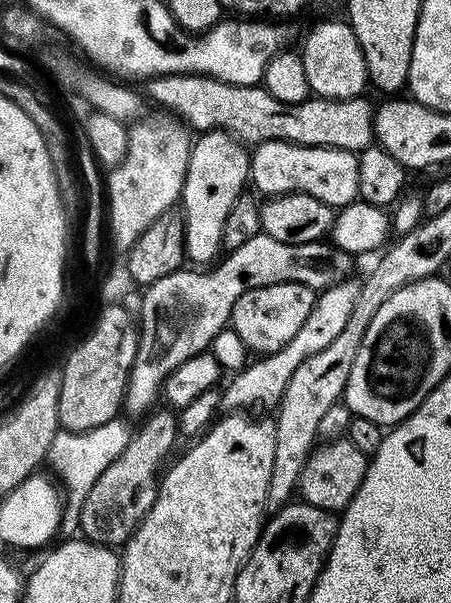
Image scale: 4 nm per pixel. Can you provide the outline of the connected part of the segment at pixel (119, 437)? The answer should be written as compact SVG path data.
M115 417L110 421L85 432L70 432L67 429L58 429L48 450L46 463L57 474L56 479L63 485L63 496L67 501L67 511L63 516L63 528L66 533L73 534L78 531L80 522L80 508L83 506L87 492L105 468L123 452L131 440L133 432L122 421L122 417Z

